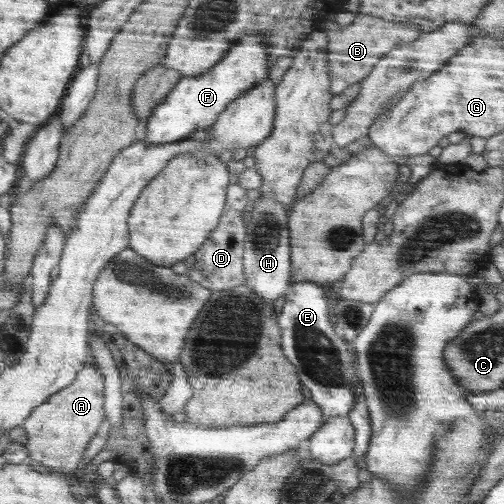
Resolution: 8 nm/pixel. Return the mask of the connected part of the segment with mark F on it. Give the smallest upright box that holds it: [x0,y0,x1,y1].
[145,36,268,146]

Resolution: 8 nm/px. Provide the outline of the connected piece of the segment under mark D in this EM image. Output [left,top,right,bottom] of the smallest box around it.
[184,182,248,291]

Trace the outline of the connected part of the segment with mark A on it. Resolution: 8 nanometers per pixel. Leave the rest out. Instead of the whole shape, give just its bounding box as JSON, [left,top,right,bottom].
[24,361,107,473]

